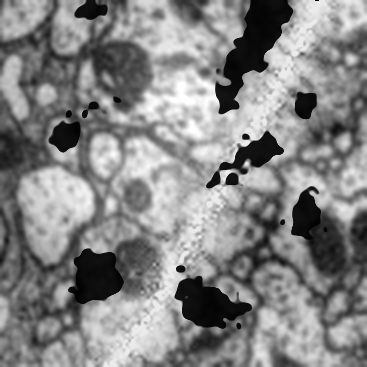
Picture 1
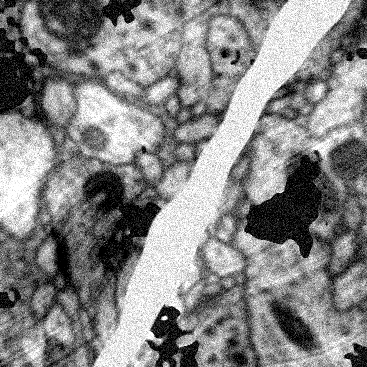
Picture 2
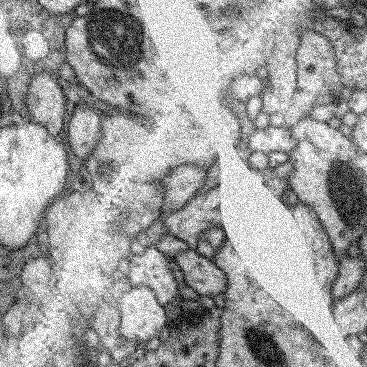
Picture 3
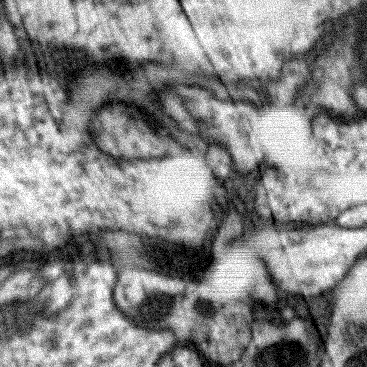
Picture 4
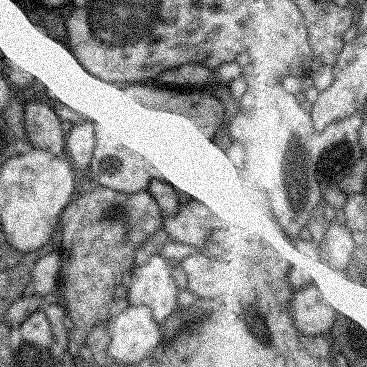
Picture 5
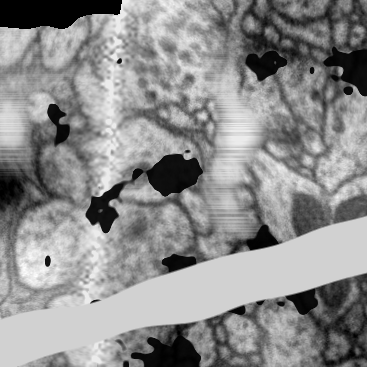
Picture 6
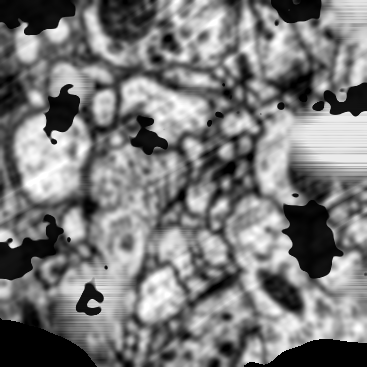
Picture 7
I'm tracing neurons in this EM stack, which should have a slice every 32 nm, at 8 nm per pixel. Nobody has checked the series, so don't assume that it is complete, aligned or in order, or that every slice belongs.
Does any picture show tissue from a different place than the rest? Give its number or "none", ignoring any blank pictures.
4

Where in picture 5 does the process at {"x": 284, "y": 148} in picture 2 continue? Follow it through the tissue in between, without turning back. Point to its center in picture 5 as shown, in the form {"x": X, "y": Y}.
{"x": 282, "y": 154}

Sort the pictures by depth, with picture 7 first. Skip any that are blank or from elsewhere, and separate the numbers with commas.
7, 6, 5, 3, 2, 1

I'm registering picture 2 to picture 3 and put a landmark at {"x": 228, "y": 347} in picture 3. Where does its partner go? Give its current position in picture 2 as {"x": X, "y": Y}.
{"x": 257, "y": 321}

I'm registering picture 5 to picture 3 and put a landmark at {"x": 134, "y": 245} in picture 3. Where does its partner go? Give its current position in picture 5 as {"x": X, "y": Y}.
{"x": 140, "y": 254}

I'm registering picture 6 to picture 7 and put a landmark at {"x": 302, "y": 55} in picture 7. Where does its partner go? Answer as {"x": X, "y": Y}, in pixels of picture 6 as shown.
{"x": 286, "y": 112}

